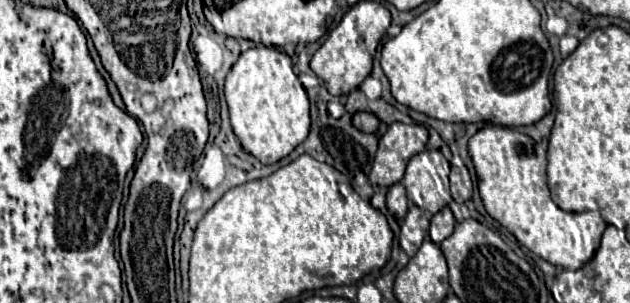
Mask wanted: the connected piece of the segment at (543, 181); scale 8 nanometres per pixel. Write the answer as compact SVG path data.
M487 125L483 129L479 129L471 139L469 139L469 155L473 159L475 171L477 171L477 179L479 179L479 193L483 199L483 205L487 209L487 213L499 221L505 229L509 229L517 241L521 245L525 245L529 251L533 251L535 255L543 257L545 261L553 263L555 267L563 267L563 269L581 269L597 251L601 235L607 227L607 223L603 221L603 217L599 215L599 211L587 211L587 213L565 213L563 209L559 209L549 193L547 187L547 158L541 153L548 149L548 139L545 147L535 145L535 141L515 129L509 127L501 127L501 125Z

